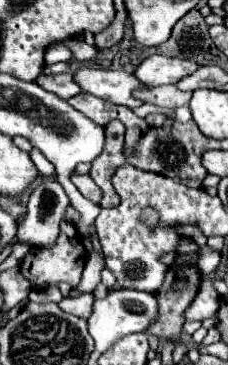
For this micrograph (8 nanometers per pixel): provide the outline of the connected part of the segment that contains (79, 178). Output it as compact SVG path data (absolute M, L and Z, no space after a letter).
M71 172L71 182L77 186L77 190L79 190L85 198L89 198L89 200L93 200L93 202L99 204L99 186L91 180L89 174Z

